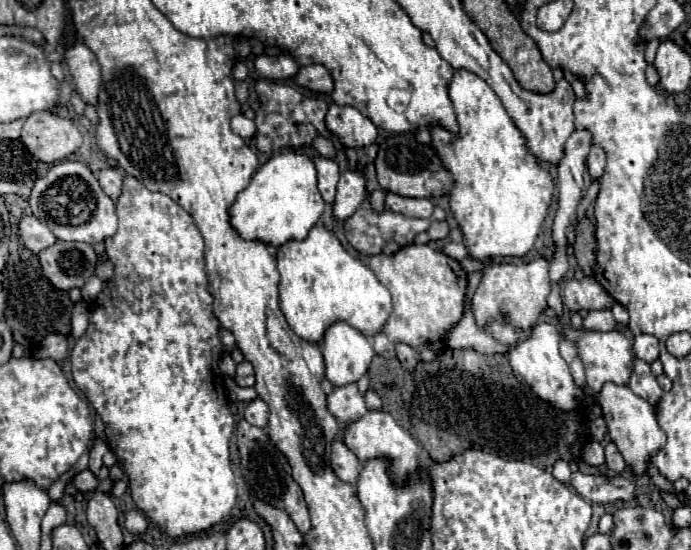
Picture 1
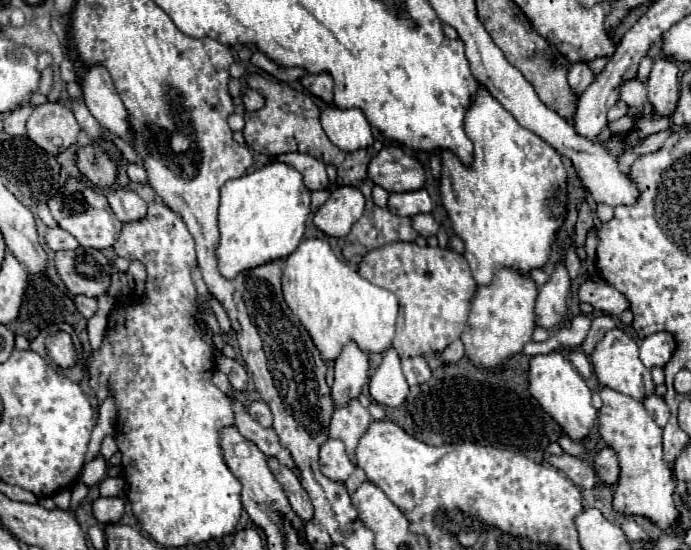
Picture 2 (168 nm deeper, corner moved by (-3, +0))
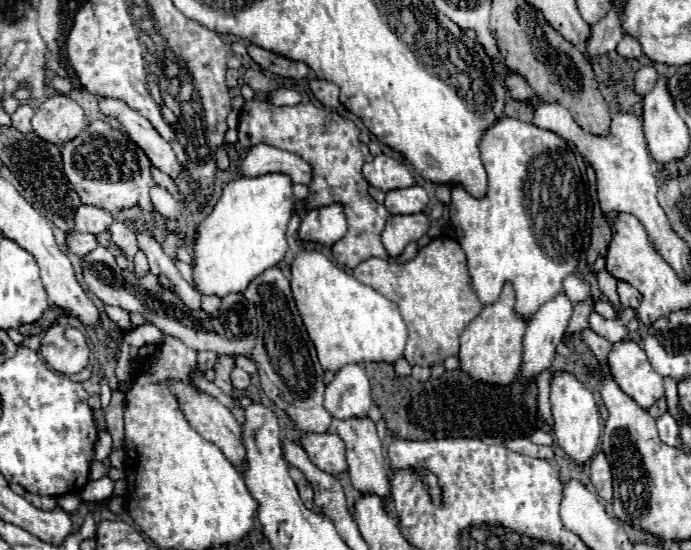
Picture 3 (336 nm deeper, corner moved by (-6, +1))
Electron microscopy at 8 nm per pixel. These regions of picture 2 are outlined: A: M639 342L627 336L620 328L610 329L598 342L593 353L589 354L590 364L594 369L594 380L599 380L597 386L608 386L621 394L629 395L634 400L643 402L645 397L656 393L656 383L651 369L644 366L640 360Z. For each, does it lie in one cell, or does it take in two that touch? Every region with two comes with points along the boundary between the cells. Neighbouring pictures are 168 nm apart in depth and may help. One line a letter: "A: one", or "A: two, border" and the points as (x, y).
A: one

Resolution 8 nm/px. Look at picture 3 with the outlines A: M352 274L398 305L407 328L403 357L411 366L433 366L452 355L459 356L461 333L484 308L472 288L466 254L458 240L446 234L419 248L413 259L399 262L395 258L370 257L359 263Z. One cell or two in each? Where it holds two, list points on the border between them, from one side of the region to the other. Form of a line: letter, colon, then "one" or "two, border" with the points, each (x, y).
A: one

